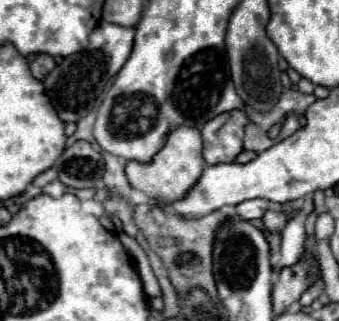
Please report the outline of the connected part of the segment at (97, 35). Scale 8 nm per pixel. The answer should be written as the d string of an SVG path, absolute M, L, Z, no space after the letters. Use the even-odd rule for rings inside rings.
M98 26L90 34L90 44L82 52L66 56L50 74L44 78L46 94L62 122L78 122L84 118L96 98L102 94L106 82L124 66L132 52L134 44L134 28L118 28L118 26Z

